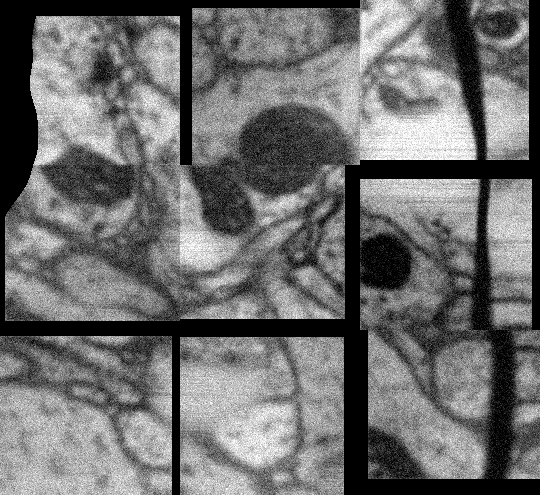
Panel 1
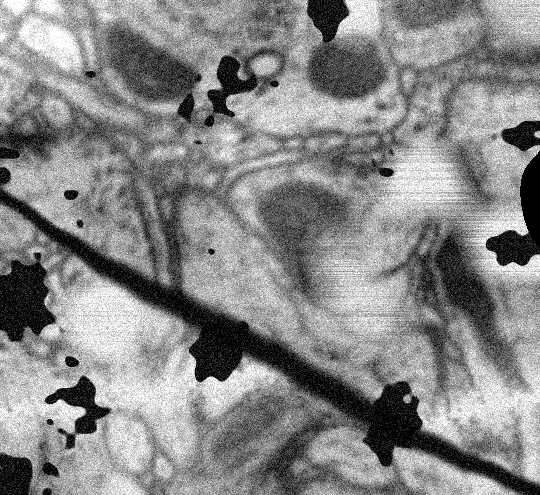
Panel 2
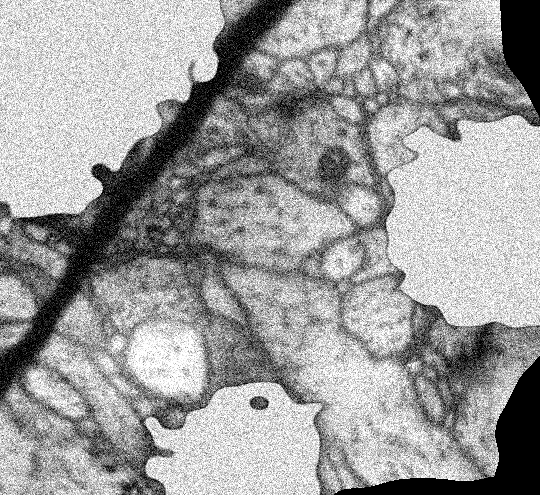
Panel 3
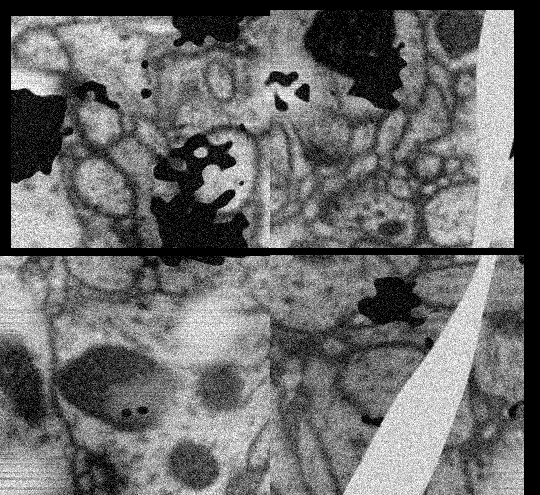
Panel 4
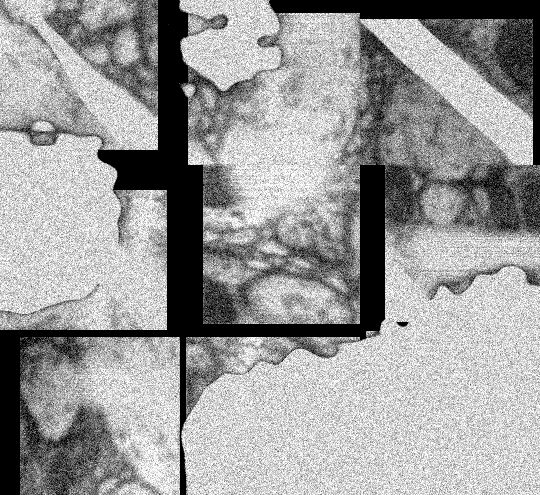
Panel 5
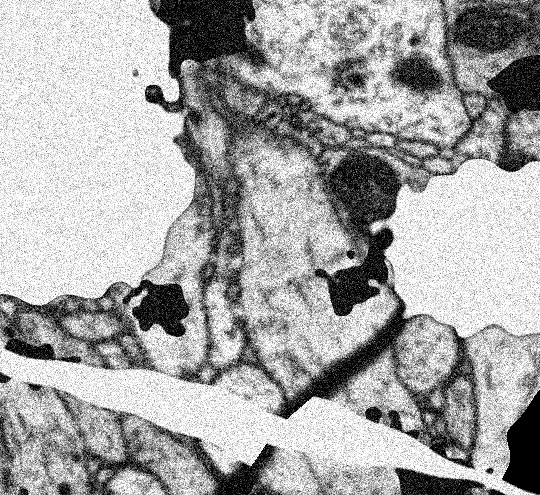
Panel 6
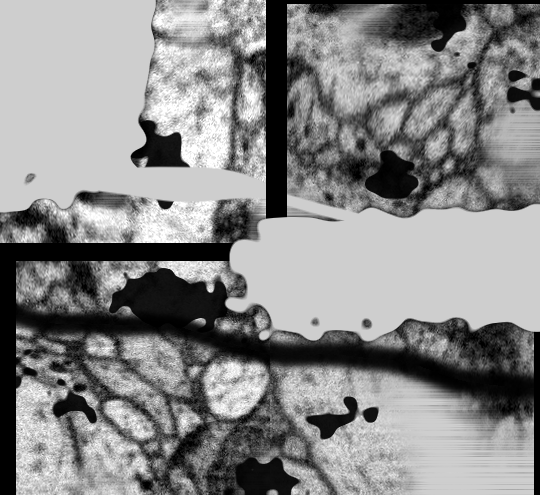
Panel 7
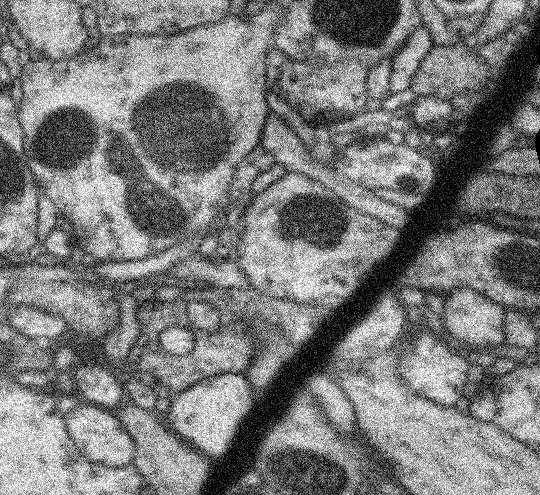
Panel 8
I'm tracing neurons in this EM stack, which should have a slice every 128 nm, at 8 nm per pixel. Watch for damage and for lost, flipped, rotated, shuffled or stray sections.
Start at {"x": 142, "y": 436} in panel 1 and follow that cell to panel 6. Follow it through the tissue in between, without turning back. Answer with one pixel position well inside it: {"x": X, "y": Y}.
{"x": 139, "y": 493}

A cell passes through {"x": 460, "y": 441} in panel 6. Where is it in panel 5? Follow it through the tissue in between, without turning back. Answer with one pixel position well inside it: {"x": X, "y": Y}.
{"x": 107, "y": 6}

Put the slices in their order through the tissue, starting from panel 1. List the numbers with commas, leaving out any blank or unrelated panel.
1, 8, 4, 3, 7, 5, 2, 6

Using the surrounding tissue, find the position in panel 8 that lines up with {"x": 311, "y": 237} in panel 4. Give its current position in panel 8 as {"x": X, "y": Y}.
{"x": 313, "y": 199}

